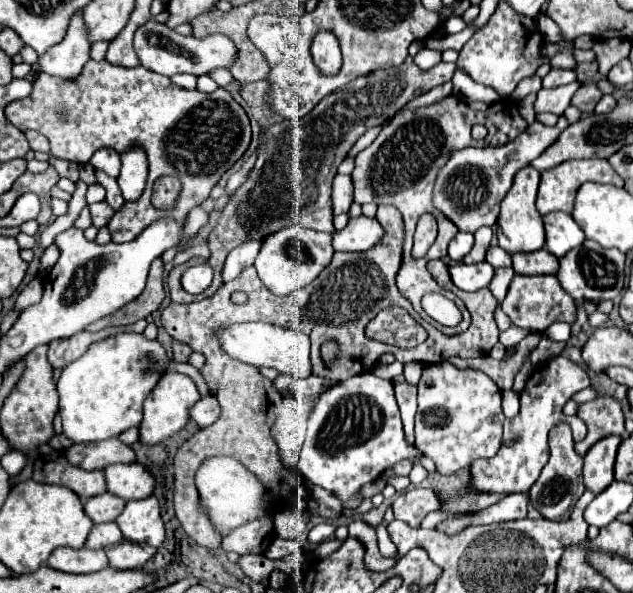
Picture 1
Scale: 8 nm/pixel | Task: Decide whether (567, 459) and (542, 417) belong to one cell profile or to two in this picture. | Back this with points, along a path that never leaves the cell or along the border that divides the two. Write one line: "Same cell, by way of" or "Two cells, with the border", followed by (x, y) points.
Two cells, with the border (529, 492), (549, 459), (548, 437), (550, 431), (560, 423), (567, 423), (571, 427), (575, 442)

